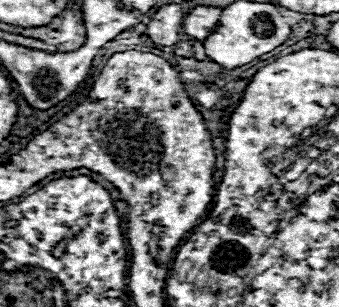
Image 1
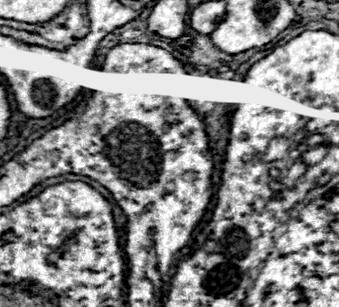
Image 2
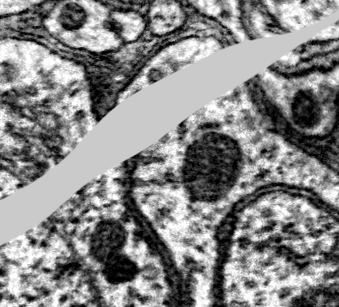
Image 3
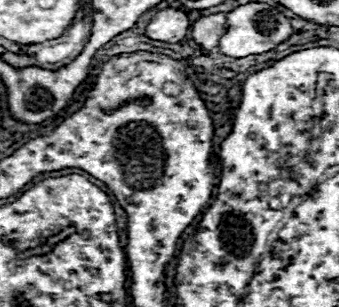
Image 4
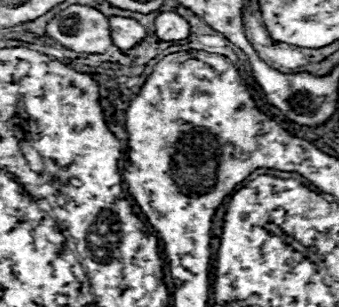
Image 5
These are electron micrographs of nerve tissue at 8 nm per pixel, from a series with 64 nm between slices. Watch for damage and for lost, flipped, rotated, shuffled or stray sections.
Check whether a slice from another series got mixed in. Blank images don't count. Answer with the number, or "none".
none

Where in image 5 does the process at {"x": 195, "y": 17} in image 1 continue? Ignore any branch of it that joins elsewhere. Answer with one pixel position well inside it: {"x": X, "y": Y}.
{"x": 126, "y": 33}

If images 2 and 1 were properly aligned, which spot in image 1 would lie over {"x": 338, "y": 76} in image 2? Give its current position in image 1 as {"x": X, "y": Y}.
{"x": 337, "y": 85}

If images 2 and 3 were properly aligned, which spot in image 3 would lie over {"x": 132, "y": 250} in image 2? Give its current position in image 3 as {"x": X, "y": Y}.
{"x": 212, "y": 252}

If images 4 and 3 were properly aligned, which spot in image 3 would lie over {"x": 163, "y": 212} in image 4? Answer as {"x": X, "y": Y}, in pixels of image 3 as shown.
{"x": 182, "y": 223}

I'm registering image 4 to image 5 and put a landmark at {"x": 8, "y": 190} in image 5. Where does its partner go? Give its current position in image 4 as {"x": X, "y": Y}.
{"x": 330, "y": 190}

